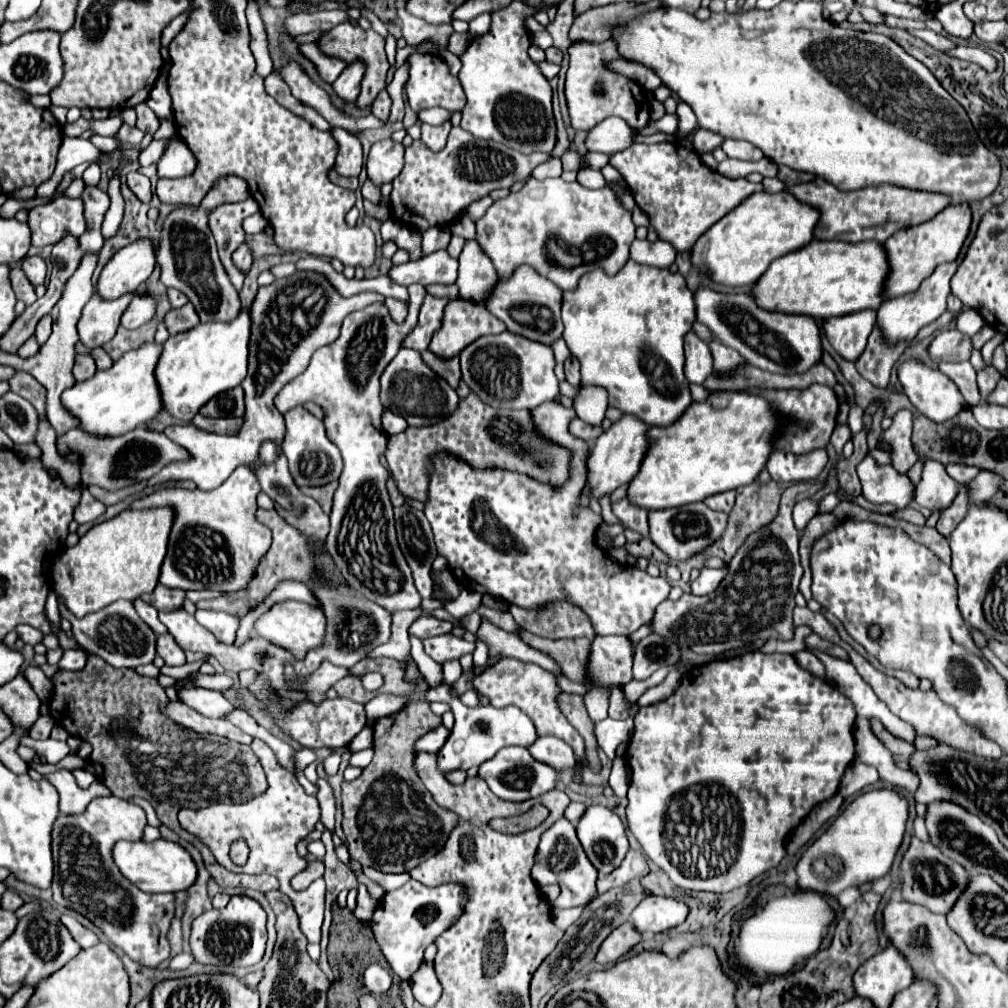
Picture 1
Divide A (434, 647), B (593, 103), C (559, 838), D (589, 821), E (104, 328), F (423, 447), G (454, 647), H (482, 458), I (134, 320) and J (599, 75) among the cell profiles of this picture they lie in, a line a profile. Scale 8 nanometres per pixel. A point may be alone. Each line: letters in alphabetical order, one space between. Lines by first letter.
A G
B J
C
D
E
F H
I

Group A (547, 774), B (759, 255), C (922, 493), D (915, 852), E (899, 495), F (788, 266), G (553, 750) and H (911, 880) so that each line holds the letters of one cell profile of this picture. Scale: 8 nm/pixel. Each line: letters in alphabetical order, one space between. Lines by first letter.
A
B
C
D H
E
F
G

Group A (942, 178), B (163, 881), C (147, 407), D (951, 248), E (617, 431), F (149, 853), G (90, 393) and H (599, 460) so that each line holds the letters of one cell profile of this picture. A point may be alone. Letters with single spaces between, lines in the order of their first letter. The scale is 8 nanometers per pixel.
A
B F
C G
D
E H

